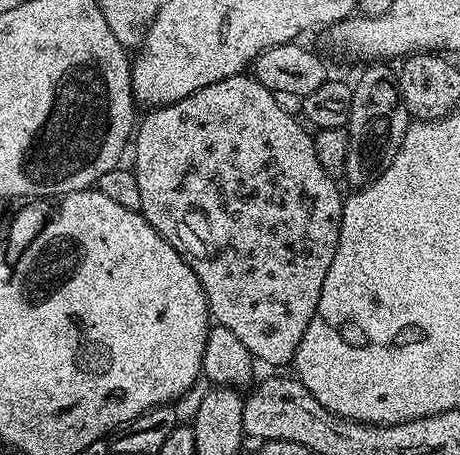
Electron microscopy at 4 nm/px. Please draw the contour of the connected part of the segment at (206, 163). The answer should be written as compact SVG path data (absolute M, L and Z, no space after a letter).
M250 74L225 77L213 85L205 85L205 89L197 89L197 93L181 101L148 110L133 135L133 145L137 149L134 172L137 189L141 189L139 211L147 218L149 225L153 225L153 229L157 229L157 233L161 233L161 237L165 237L165 241L169 241L169 245L173 245L173 249L177 249L187 260L197 281L201 281L212 320L218 326L230 329L244 343L245 349L249 349L252 359L260 364L272 363L275 369L282 368L279 367L282 363L290 364L294 360L301 337L305 337L305 329L309 329L309 321L313 321L313 313L321 297L321 285L325 285L325 273L329 273L329 265L333 265L333 253L339 244L339 222L343 216L345 198L344 192L339 192L335 184L338 182L327 175L325 169L321 169L312 132L298 118L295 120L279 102L281 99L276 92L258 83Z

